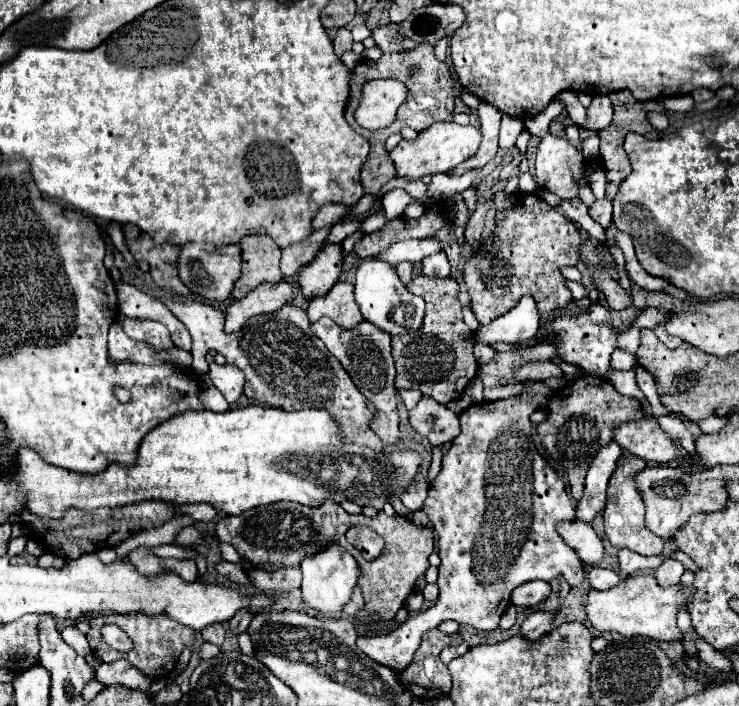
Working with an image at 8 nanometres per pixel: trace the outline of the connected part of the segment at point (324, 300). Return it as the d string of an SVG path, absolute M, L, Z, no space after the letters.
M337 282L325 296L311 298L307 314L311 322L317 322L319 316L329 316L341 328L353 328L361 322L361 312L353 296L353 284Z

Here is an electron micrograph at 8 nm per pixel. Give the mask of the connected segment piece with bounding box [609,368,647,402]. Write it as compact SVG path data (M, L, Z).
M631 368L631 370L625 370L625 372L621 372L621 370L615 370L615 372L611 372L609 374L609 382L617 388L617 392L621 392L623 396L633 396L633 398L637 398L639 402L645 402L647 398L645 398L645 394L639 390L639 386L637 386L637 382L635 381L635 370Z

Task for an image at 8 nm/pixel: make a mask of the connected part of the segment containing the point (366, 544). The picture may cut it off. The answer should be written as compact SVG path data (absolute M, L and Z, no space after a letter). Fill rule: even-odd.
M351 528L347 532L347 540L365 556L365 560L377 558L379 552L383 552L385 548L385 540L371 528Z

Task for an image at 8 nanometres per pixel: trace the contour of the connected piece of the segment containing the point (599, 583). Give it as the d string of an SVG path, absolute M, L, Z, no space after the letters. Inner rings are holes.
M589 566L589 568L587 568L587 578L589 578L589 584L591 584L595 590L609 590L609 588L613 588L615 584L623 582L623 578L621 578L615 570L599 568L599 566Z

